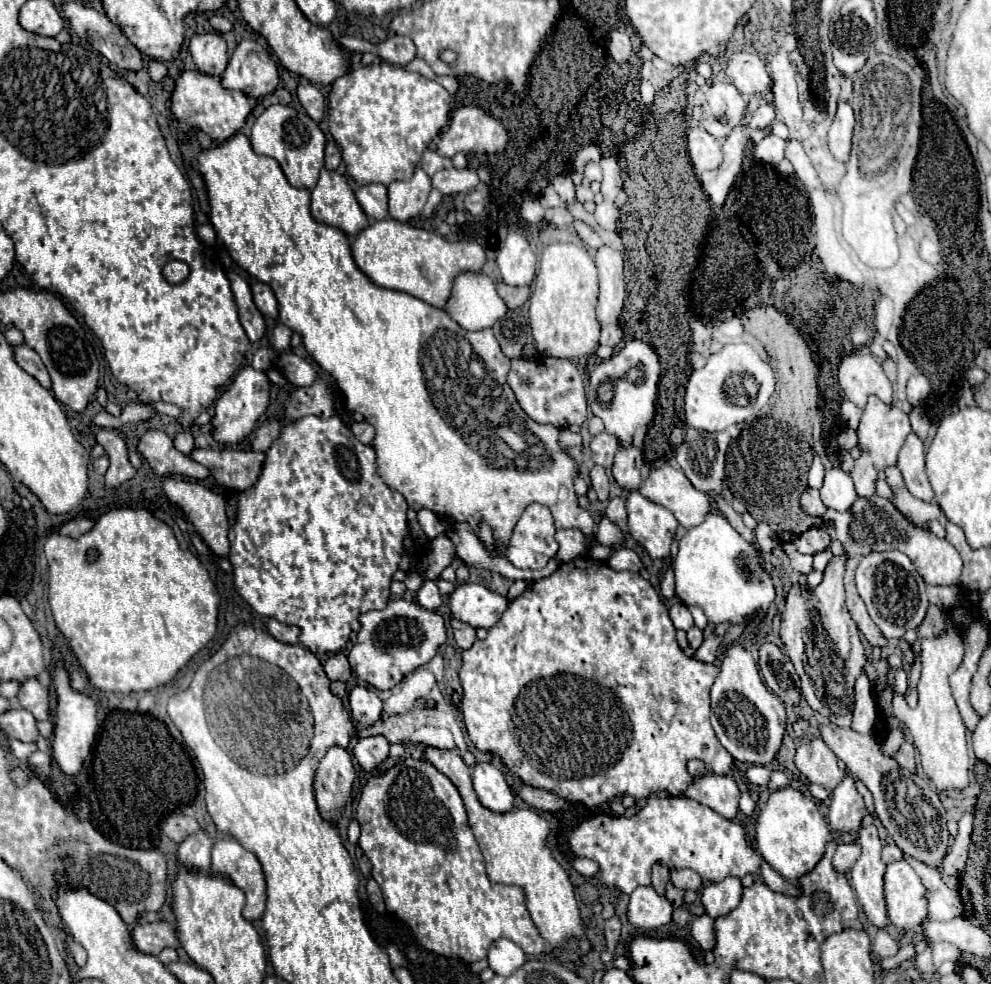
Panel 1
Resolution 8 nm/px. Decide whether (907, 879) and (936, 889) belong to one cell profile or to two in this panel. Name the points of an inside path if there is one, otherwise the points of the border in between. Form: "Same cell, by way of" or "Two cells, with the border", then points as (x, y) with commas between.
Two cells, with the border (904, 859), (913, 867), (913, 870), (915, 870), (917, 876), (919, 876), (919, 878), (921, 879), (921, 884), (924, 884), (927, 897), (928, 915)

